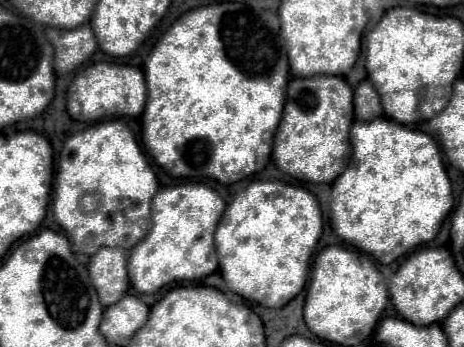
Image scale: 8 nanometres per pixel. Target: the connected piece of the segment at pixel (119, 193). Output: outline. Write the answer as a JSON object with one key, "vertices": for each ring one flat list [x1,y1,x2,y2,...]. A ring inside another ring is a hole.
{"vertices":[[118,119,102,121,68,137,60,151,52,213,78,253,92,255,100,247,132,249,150,229,150,205,158,179,138,147,132,131]]}

